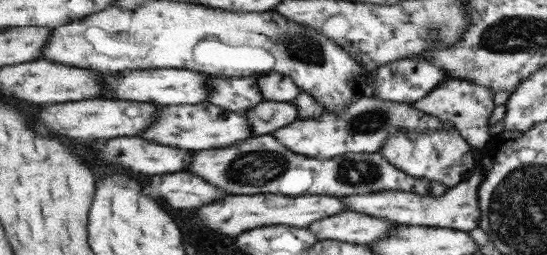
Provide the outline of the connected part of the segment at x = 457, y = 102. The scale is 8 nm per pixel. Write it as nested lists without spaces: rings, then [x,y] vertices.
[[[450,78],[412,105],[420,111],[424,111],[441,119],[441,121],[453,123],[456,129],[465,136],[465,141],[475,149],[485,150],[487,145],[494,138],[494,135],[491,133],[489,119],[497,110],[497,106],[494,102],[493,90],[485,85]]]

